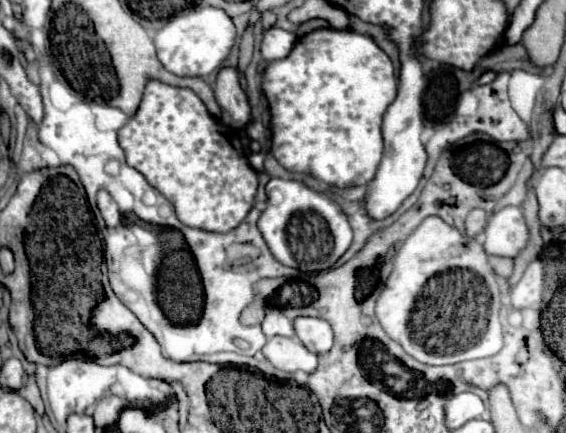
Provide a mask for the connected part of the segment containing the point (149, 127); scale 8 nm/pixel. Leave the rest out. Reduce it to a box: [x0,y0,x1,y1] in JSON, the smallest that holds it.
[119,81,259,233]

